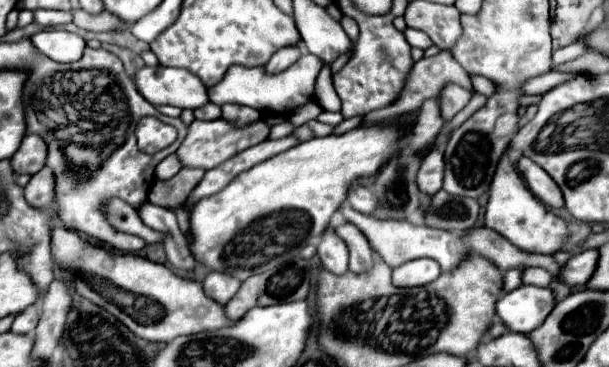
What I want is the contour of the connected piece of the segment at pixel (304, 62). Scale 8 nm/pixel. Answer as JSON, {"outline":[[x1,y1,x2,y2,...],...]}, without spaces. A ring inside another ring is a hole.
{"outline":[[303,54,299,62,295,62,291,68,279,72,279,74,269,74,265,72,265,66,229,66,221,82,215,86,207,88,209,100,223,106,223,104,243,104,251,106,259,112,271,112,271,114,283,114,289,116,297,106,303,106,315,98,315,80,321,70,323,62,315,58,313,54]]}

